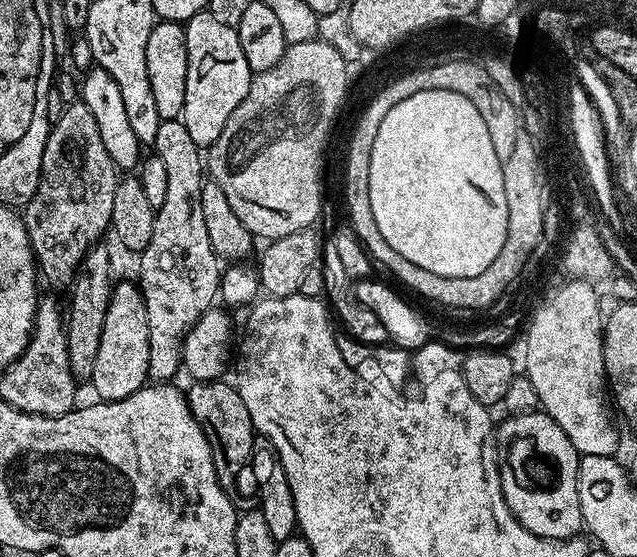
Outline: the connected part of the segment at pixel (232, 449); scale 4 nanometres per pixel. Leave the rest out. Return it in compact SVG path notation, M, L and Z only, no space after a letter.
M225 379L198 381L187 389L189 406L195 419L201 424L203 435L211 447L211 459L215 463L217 481L227 491L232 490L237 476L246 472L255 448L255 430L251 415L247 415L247 403L239 399L239 391Z

